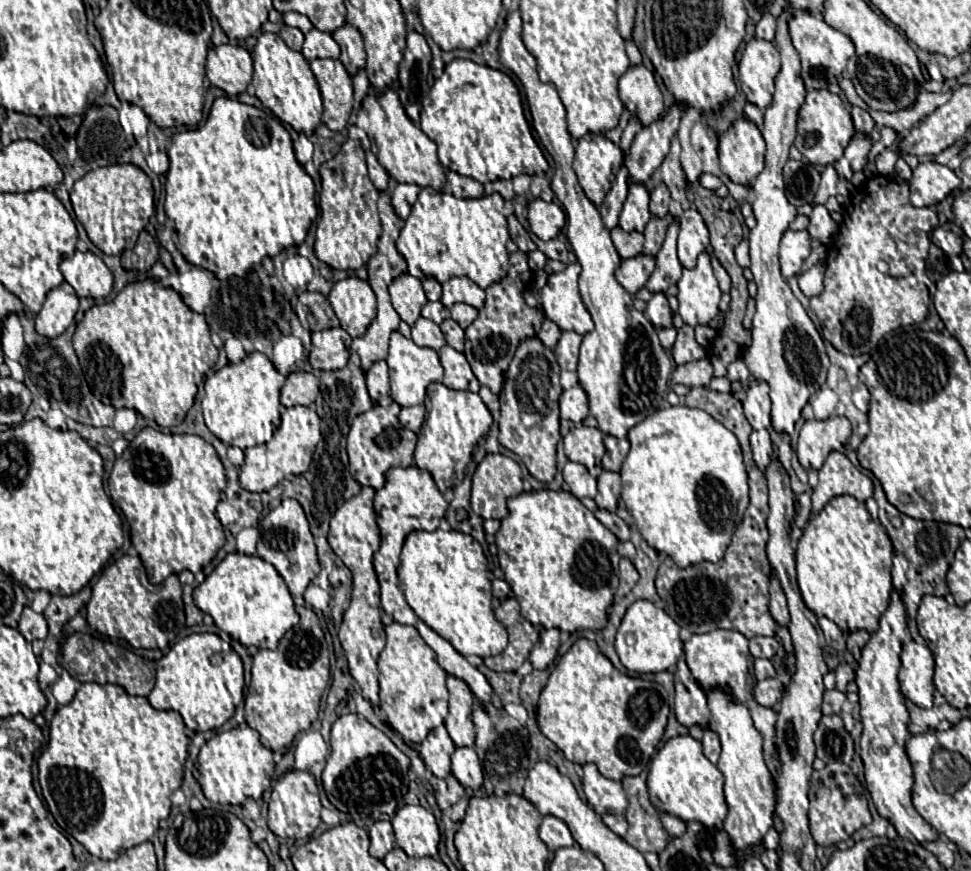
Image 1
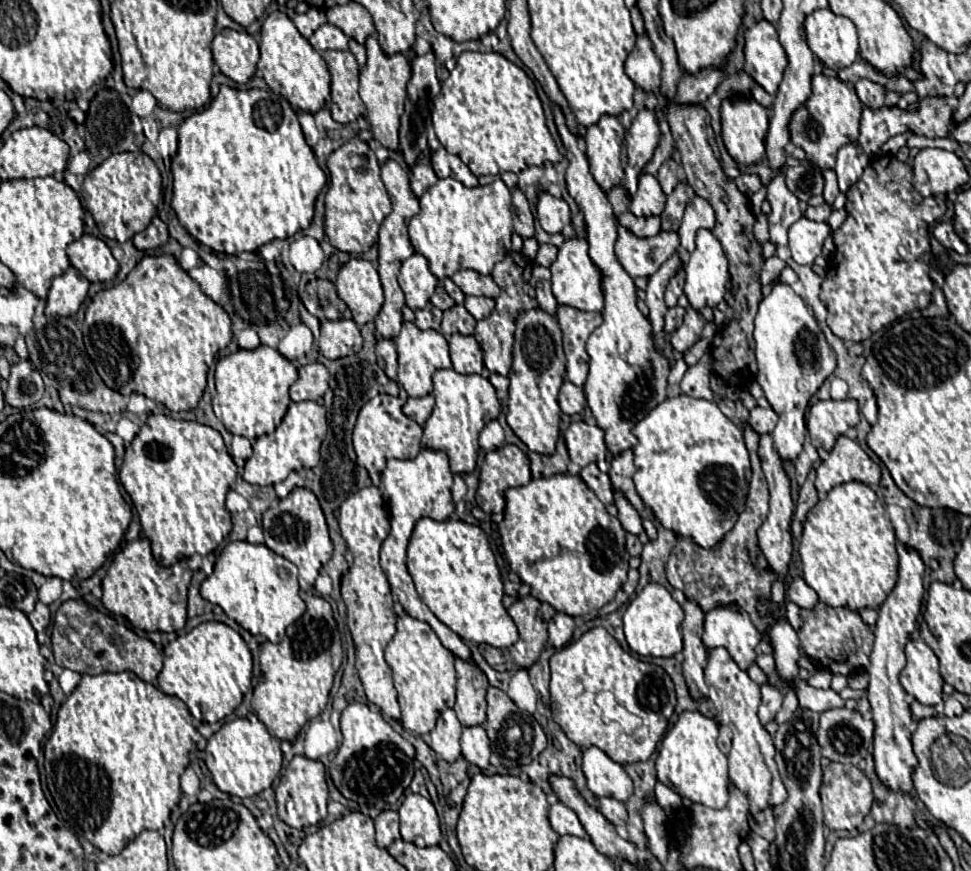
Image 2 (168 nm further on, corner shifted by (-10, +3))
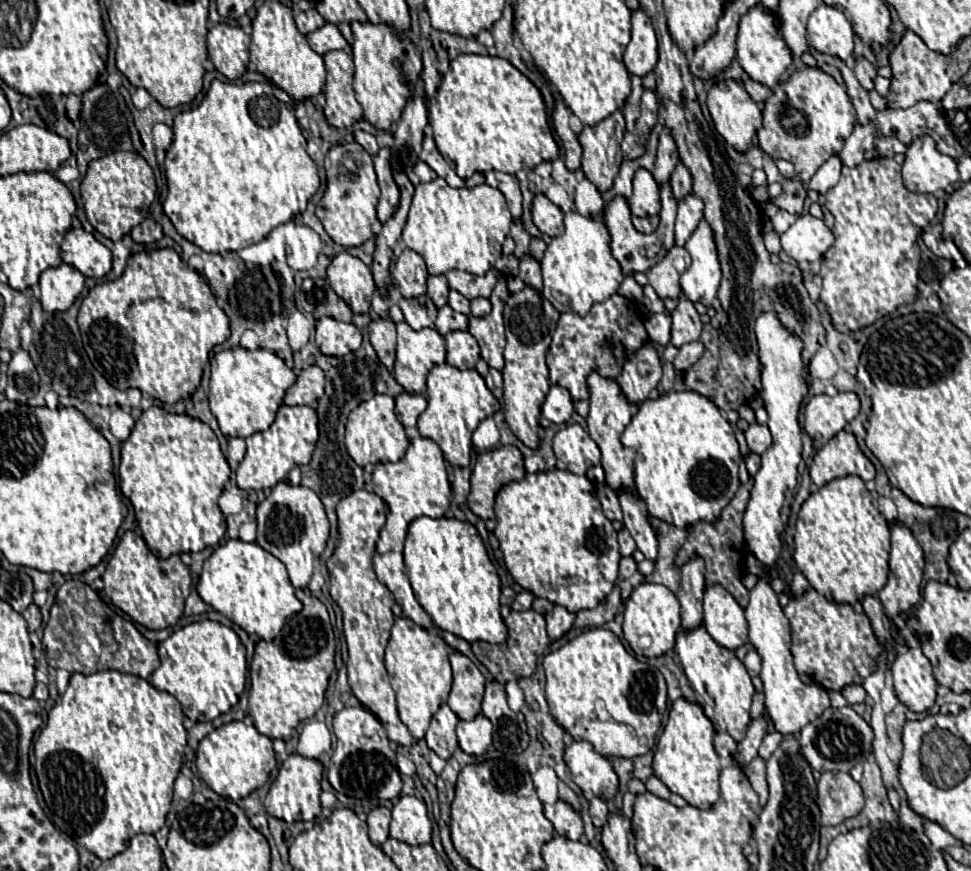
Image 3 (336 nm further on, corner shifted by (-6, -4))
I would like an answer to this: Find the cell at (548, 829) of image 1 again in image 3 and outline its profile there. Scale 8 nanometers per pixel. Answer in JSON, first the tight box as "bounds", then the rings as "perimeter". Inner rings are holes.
{"bounds":[544,800,584,840],"perimeter":[[[564,800],[556,804],[544,804],[544,816],[554,824],[556,832],[570,840],[580,840],[584,834],[582,816]]]}

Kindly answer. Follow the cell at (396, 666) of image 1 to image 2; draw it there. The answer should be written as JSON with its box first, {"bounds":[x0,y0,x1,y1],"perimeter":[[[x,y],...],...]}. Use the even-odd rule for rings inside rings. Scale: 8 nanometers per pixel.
{"bounds":[386,615,456,735],"perimeter":[[[402,615],[398,617],[398,631],[386,647],[386,663],[392,669],[394,687],[398,691],[398,703],[402,711],[400,723],[418,735],[430,733],[438,715],[444,709],[454,707],[456,701],[454,655],[438,641],[428,623],[410,615]]]}

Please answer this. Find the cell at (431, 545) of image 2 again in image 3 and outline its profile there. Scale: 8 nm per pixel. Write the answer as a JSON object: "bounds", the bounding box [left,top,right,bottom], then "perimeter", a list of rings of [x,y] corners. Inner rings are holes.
{"bounds":[404,516,506,642],"perimeter":[[[428,516],[412,520],[404,544],[404,562],[416,600],[438,628],[468,642],[506,642],[506,626],[500,616],[500,578],[470,522]]]}

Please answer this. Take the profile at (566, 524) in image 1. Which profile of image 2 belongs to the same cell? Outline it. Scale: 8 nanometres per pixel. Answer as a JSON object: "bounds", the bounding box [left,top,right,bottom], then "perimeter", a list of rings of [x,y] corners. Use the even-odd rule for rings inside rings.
{"bounds":[498,475,628,617],"perimeter":[[[554,475],[550,479],[532,479],[524,487],[512,487],[506,491],[504,521],[498,527],[506,561],[510,569],[530,585],[530,595],[540,603],[550,603],[558,613],[570,617],[594,615],[608,601],[614,599],[616,591],[626,583],[628,573],[628,551],[626,531],[620,521],[606,513],[598,497],[578,479],[578,475]]]}

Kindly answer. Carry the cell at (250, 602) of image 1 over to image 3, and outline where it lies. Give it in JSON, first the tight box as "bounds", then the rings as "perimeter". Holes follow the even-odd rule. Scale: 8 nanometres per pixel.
{"bounds":[198,540,302,640],"perimeter":[[[226,540],[208,560],[204,560],[198,582],[200,598],[244,628],[264,640],[274,640],[282,626],[302,610],[302,602],[294,594],[294,586],[286,574],[286,566],[272,554],[266,554],[256,542]]]}

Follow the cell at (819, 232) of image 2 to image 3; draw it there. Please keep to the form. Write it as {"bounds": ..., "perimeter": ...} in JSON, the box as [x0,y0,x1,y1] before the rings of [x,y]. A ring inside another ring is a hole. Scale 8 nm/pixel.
{"bounds":[780,214,834,262],"perimeter":[[[810,214],[798,216],[798,220],[780,236],[782,250],[796,262],[818,262],[832,246],[834,234],[820,220]]]}

